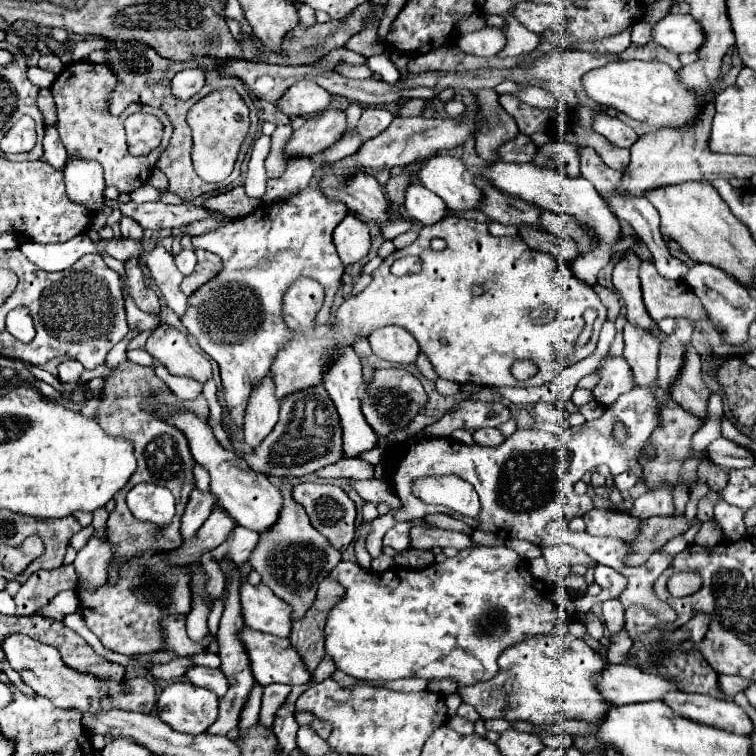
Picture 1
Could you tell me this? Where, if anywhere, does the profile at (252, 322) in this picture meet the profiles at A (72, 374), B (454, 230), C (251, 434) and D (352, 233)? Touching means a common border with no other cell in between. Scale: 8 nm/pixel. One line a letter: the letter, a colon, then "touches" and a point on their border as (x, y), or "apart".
A: apart
B: touches (283, 317)
C: touches (249, 399)
D: touches (333, 241)

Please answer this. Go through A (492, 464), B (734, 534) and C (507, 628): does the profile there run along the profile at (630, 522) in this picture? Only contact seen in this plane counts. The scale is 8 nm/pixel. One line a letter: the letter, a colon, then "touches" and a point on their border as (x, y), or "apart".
A: touches (606, 536)
B: apart
C: apart

